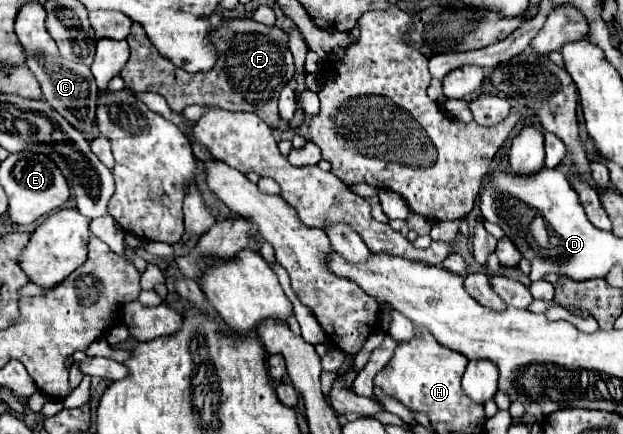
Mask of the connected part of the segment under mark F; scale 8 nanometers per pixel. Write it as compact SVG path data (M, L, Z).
M223 18L223 22L209 32L209 42L217 48L217 62L209 72L185 72L183 68L177 68L171 60L159 54L159 50L147 40L147 34L141 24L133 24L131 34L127 36L127 42L131 46L131 58L121 70L121 78L125 80L125 88L129 88L133 94L141 92L157 92L169 100L169 106L177 112L181 112L189 104L207 104L207 106L219 106L219 108L237 108L243 112L257 114L271 130L277 130L279 124L279 112L277 112L277 100L281 94L281 88L295 76L295 64L293 56L287 48L287 34L279 30L277 26L265 26L249 18Z

